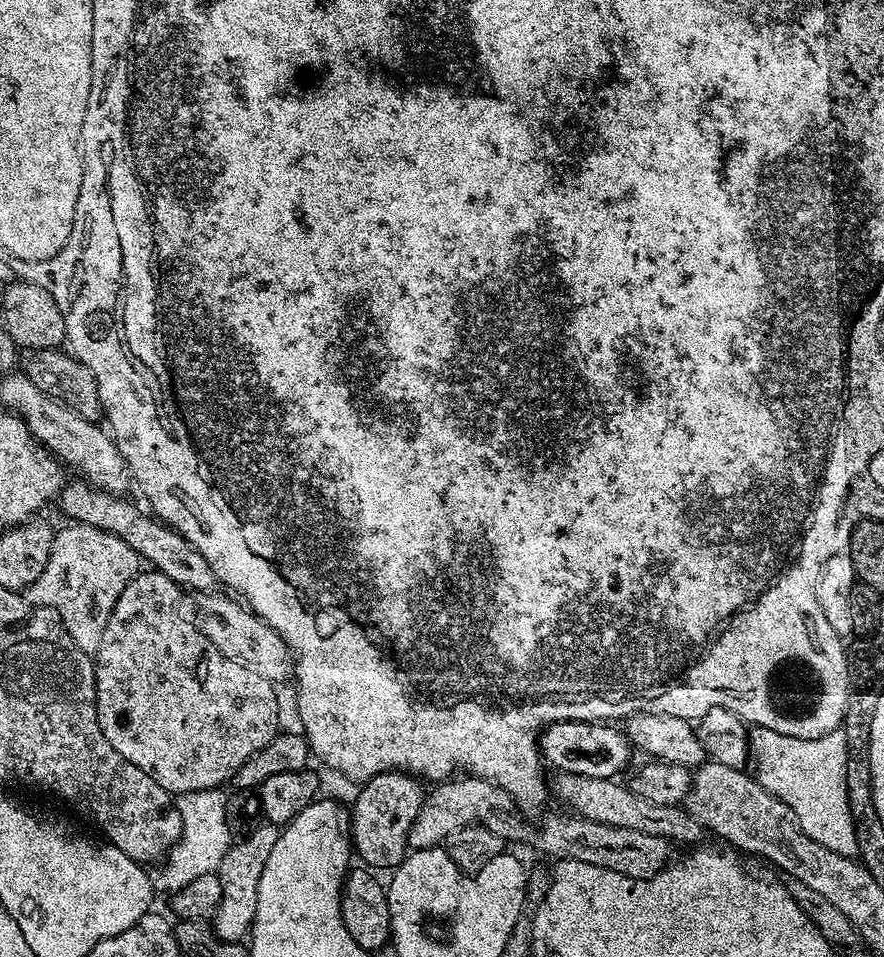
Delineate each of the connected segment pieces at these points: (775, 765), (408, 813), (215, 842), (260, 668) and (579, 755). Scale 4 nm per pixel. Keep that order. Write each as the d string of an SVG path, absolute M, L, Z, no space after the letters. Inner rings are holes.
M843 727L817 740L768 739L772 740L762 740L754 748L754 775L760 785L792 807L797 820L802 822L802 831L814 838L814 842L855 857L856 831L846 798L849 755Z
M383 772L359 785L360 793L350 804L350 835L355 855L359 859L361 856L369 869L391 870L408 855L410 826L414 826L414 818L418 818L420 807L424 805L426 788L423 786L417 777L407 772Z
M207 788L185 792L176 800L176 809L182 816L182 834L180 841L169 850L166 859L159 865L160 873L155 873L154 888L157 893L180 892L190 886L194 878L202 878L202 874L210 874L219 869L222 858L226 858L228 849L234 843L232 832L228 829L229 797L229 793L224 793L220 788Z
M200 594L195 597L196 608L200 611L200 620L198 619L200 632L206 634L206 638L210 638L213 646L223 656L230 658L230 662L238 662L246 666L246 670L254 670L254 674L273 682L284 680L287 676L289 679L294 672L294 661L292 652L283 638L239 599L231 595L228 595L229 597L216 595Z
M563 720L551 724L539 733L538 743L541 757L556 767L557 773L569 772L575 776L586 778L606 778L607 780L619 777L620 771L628 764L628 759L634 755L634 749L625 733L619 727L608 722L591 724L590 722L574 722Z

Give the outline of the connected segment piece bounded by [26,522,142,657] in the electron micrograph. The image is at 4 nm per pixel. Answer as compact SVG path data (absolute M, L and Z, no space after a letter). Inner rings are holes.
M75 522L59 529L50 550L50 562L38 577L38 582L26 589L28 603L37 608L52 608L62 618L70 638L78 650L95 657L102 642L102 630L110 622L110 614L126 586L141 571L140 556L122 538L89 524Z

